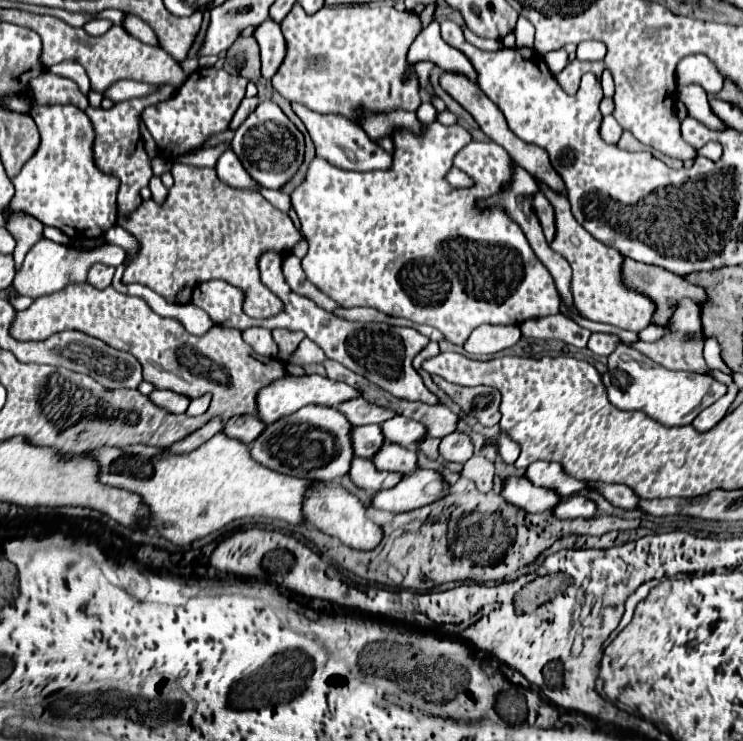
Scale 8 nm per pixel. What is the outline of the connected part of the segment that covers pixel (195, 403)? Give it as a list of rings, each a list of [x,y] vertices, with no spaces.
[[[207,393],[199,399],[193,399],[187,409],[187,415],[203,415],[209,409],[209,401],[211,401],[211,395],[207,395]]]

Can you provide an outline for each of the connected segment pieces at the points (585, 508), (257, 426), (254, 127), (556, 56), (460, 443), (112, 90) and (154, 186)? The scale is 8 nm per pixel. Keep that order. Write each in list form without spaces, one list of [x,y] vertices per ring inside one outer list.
[[[573,495],[569,499],[561,499],[553,511],[559,519],[577,519],[577,517],[593,517],[595,515],[595,503],[585,499],[583,495]]]
[[[241,415],[241,417],[231,417],[225,427],[223,427],[223,433],[227,437],[233,437],[233,439],[239,439],[243,441],[245,445],[249,445],[253,441],[253,437],[257,437],[257,433],[261,433],[265,425],[255,417],[255,415]]]
[[[263,101],[235,131],[231,149],[239,157],[245,171],[259,185],[269,189],[281,189],[281,185],[285,185],[303,163],[305,141],[301,131],[289,121],[289,117],[279,109],[279,105],[275,105],[273,101]]]
[[[564,49],[551,51],[543,59],[553,75],[561,72],[568,64],[568,54]]]
[[[449,433],[441,439],[439,453],[445,461],[455,461],[455,463],[465,463],[473,455],[473,443],[467,433]]]
[[[121,80],[109,87],[105,91],[104,97],[111,99],[113,103],[119,103],[119,101],[127,101],[127,99],[133,99],[133,97],[145,97],[145,95],[153,93],[153,89],[157,89],[157,87],[145,85],[145,83],[139,81]]]
[[[153,177],[153,179],[149,181],[149,189],[151,189],[153,199],[155,199],[157,203],[165,201],[165,197],[167,197],[167,189],[165,189],[165,185],[161,183],[161,177]]]

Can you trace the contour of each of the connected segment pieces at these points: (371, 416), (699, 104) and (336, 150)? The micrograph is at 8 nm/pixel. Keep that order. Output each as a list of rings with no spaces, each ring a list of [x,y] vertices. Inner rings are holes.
[[[355,397],[351,401],[345,401],[345,403],[337,405],[337,409],[347,417],[347,421],[351,425],[369,425],[369,423],[381,425],[381,421],[387,421],[389,417],[395,415],[391,409],[369,403],[363,397]]]
[[[691,83],[685,87],[679,87],[679,101],[685,103],[691,117],[709,125],[709,129],[725,129],[721,125],[721,121],[717,121],[717,117],[713,117],[713,113],[709,113],[707,93],[705,93],[705,89],[701,89],[701,85]]]
[[[291,103],[291,105],[293,105],[293,111],[297,113],[297,117],[305,123],[305,127],[311,135],[311,141],[315,145],[317,157],[323,157],[337,167],[351,169],[351,171],[389,169],[391,155],[387,151],[383,151],[375,141],[371,141],[367,137],[367,133],[359,125],[355,125],[351,119],[347,119],[343,115],[333,115],[333,113],[321,115],[321,113],[315,113],[315,111],[307,109],[305,105],[299,105],[299,103]]]

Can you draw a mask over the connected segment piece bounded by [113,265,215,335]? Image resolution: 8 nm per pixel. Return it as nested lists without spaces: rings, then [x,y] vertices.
[[[119,265],[117,271],[115,271],[115,277],[113,277],[113,287],[115,287],[117,291],[123,291],[123,293],[127,293],[127,295],[143,297],[143,299],[149,303],[149,307],[151,307],[153,311],[157,311],[157,315],[161,315],[161,317],[171,317],[171,319],[179,321],[191,335],[205,335],[211,327],[215,327],[215,323],[211,321],[211,317],[209,317],[203,309],[199,309],[197,305],[193,305],[193,303],[186,305],[169,303],[163,295],[155,293],[153,289],[149,289],[149,287],[145,287],[145,285],[141,285],[141,283],[125,285],[125,283],[121,281],[123,269],[125,269],[125,267]]]

